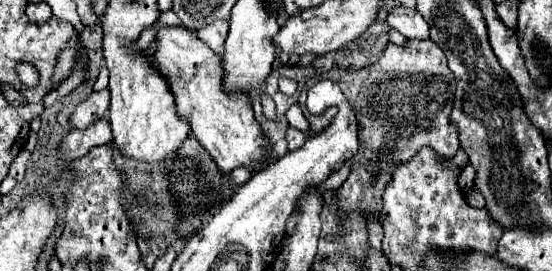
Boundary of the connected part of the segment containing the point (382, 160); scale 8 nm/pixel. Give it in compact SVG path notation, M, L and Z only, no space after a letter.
M411 40L405 48L389 44L373 66L363 70L329 70L311 78L299 94L299 106L311 124L311 132L321 132L323 126L329 126L337 114L337 108L327 108L319 116L307 110L307 90L319 80L331 80L339 84L359 120L361 146L355 158L351 158L353 168L349 178L337 190L341 210L361 210L365 216L369 212L377 214L389 174L401 162L407 162L413 154L417 154L421 146L429 146L441 156L455 156L459 148L459 134L457 126L451 122L451 110L457 80L447 66L443 50L433 40Z

